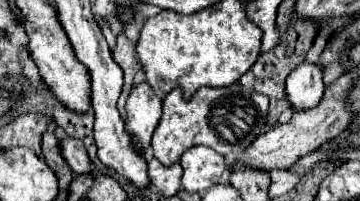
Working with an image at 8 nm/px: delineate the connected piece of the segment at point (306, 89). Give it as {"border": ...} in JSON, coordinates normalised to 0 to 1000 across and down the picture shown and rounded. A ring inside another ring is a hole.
{"border":[[[836,308],[797,388],[797,488],[825,547],[881,527],[897,448],[897,348],[881,318]]]}

